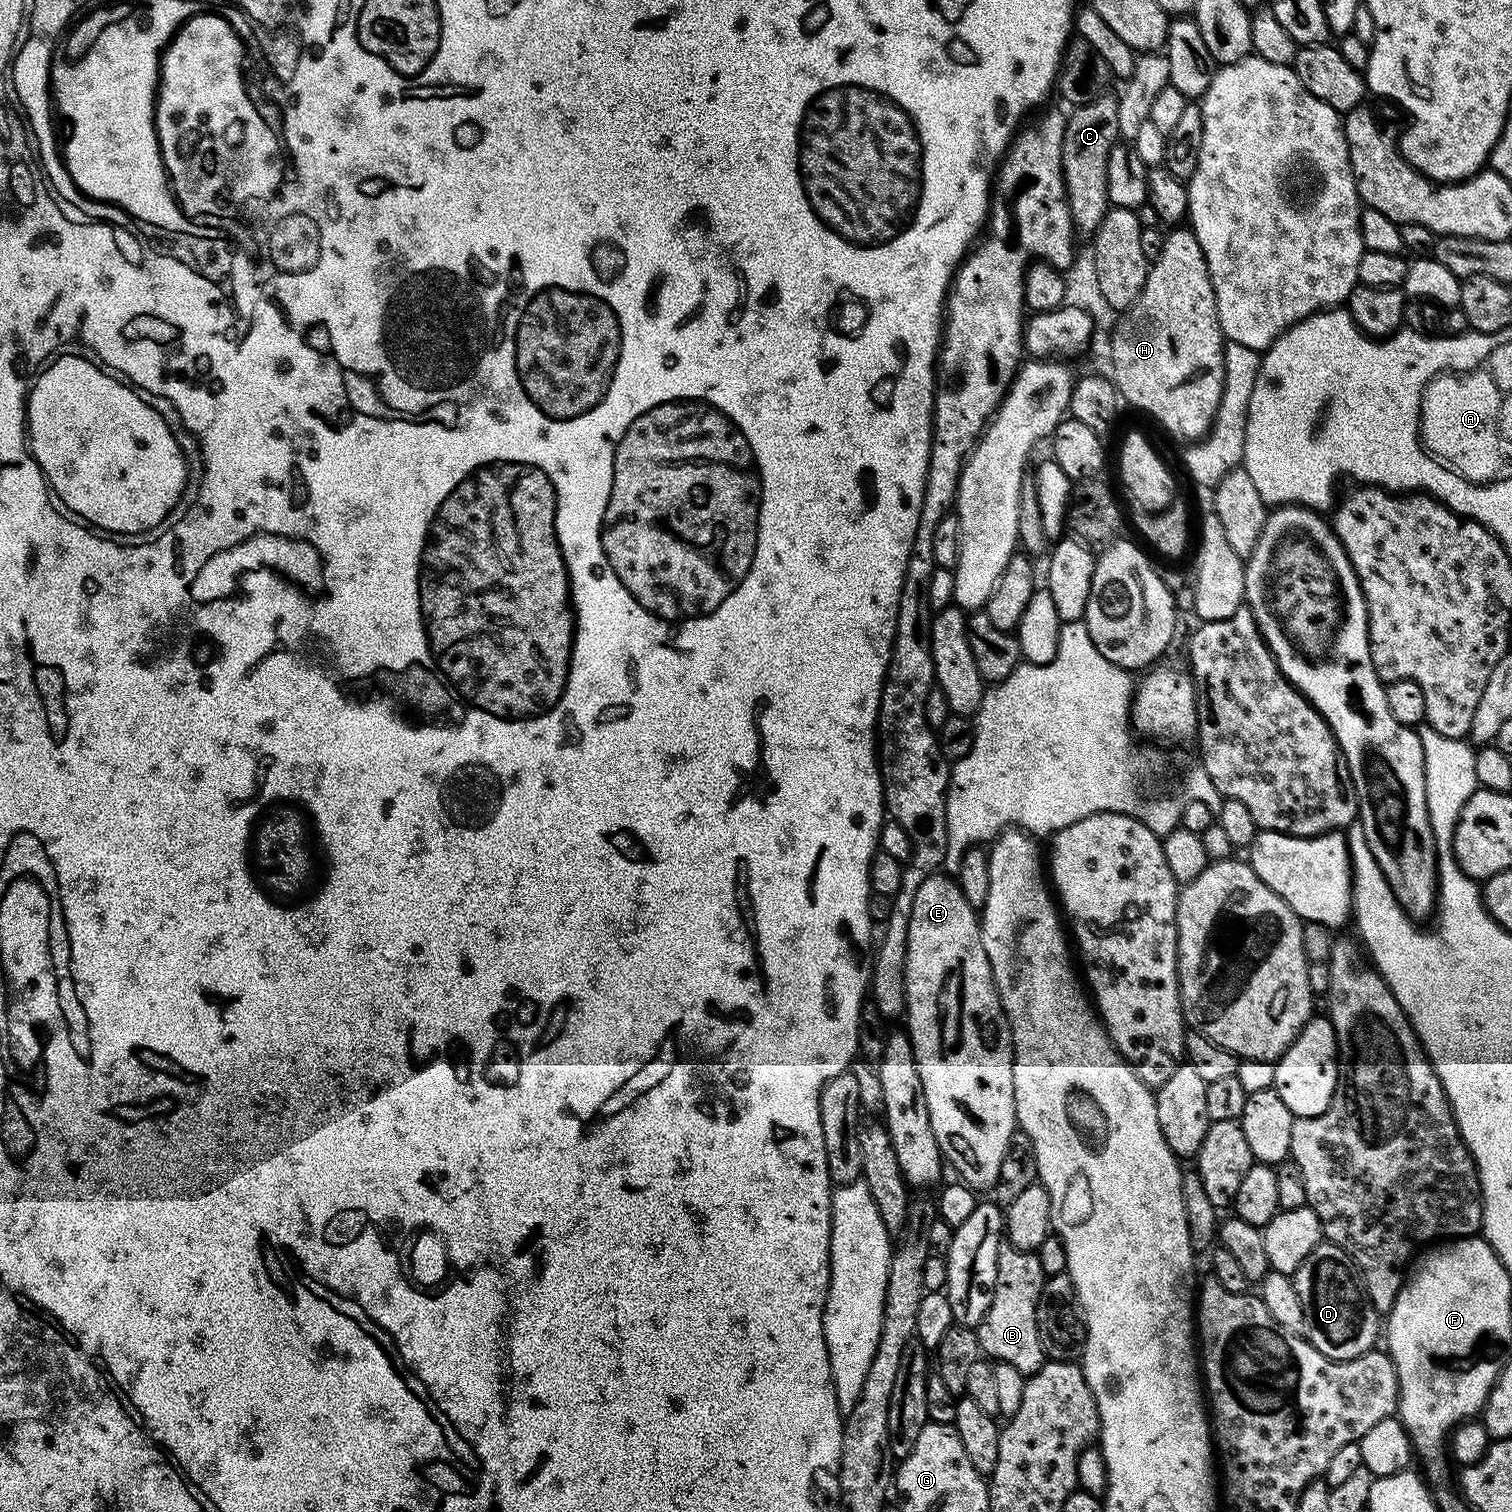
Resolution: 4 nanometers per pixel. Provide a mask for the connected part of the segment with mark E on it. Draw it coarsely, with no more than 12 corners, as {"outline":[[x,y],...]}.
{"outline":[[948,874],[910,914],[906,1031],[940,1155],[995,1189],[1012,1031]]}

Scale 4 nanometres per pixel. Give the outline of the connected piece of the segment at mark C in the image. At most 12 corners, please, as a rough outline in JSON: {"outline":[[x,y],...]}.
{"outline":[[1116,96],[1066,116],[1062,174],[1072,225],[1095,233],[1110,207]]}

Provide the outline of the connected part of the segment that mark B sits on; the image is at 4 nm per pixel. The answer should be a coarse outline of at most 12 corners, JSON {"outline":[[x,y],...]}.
{"outline":[[1001,1243],[994,1298],[975,1327],[989,1361],[1026,1378],[1046,1362],[1035,1252]]}

